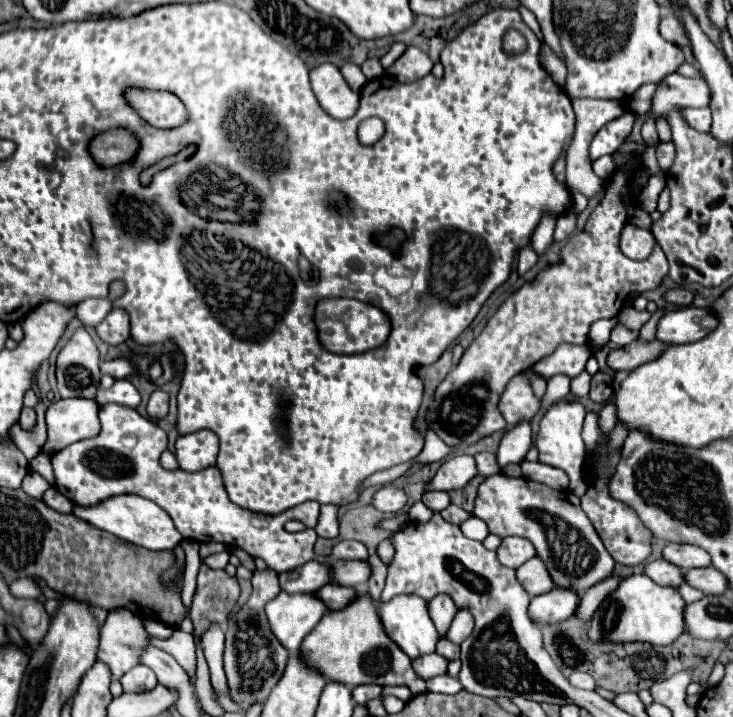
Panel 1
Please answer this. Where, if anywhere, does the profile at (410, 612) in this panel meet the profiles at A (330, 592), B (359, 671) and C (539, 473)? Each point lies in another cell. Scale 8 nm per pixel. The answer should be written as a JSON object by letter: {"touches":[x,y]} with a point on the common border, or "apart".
{"A":"apart","B":{"touches":[388,635]},"C":"apart"}

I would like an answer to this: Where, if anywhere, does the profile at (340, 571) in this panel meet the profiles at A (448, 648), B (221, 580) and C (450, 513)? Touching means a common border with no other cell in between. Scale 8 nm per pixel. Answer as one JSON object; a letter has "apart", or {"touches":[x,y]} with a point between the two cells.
{"A":"apart","B":"apart","C":"apart"}

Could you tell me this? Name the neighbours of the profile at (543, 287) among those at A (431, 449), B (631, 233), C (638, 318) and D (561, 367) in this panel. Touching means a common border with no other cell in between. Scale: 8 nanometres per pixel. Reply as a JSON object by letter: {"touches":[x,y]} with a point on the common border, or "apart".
{"A":{"touches":[440,438]},"B":{"touches":[629,257]},"C":{"touches":[622,308]},"D":{"touches":[557,347]}}

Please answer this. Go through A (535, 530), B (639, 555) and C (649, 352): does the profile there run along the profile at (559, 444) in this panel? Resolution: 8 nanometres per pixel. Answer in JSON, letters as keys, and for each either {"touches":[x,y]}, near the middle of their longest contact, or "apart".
{"A":{"touches":[573,493]},"B":{"touches":[585,455]},"C":"apart"}

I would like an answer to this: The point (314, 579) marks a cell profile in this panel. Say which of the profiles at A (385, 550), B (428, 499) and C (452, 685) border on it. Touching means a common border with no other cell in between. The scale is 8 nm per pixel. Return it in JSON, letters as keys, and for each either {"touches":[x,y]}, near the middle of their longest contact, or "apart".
{"A":"apart","B":"apart","C":"apart"}

